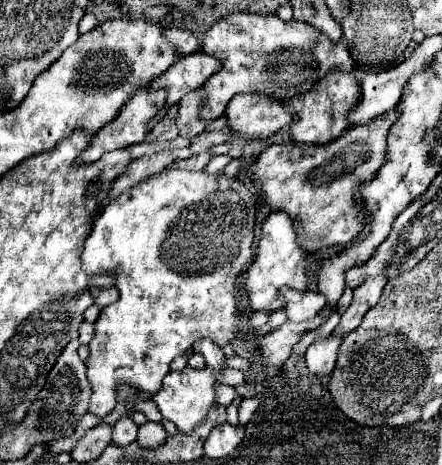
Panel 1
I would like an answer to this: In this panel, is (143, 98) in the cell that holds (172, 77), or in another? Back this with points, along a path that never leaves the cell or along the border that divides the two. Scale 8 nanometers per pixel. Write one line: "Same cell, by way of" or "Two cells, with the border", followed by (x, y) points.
Two cells, with the border (148, 132), (150, 121), (166, 108), (167, 97), (166, 90), (154, 91), (150, 87)

